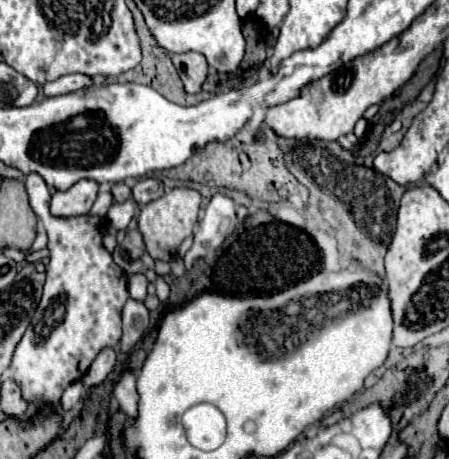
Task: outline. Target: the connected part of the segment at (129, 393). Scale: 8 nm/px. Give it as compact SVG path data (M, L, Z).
M125 371L115 385L115 401L119 411L123 411L129 419L137 417L137 391L135 391L135 373Z

